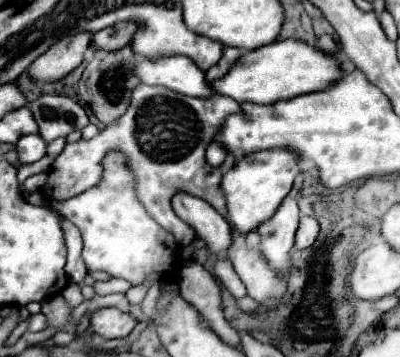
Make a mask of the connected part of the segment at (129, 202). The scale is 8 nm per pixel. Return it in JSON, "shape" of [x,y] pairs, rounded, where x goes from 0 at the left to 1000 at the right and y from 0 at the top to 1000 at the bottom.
{"shape":[[[273,429],[263,440],[263,490],[253,507],[253,524],[233,524],[223,535],[213,535],[208,546],[193,546],[163,569],[128,569],[133,580],[143,580],[143,591],[153,591],[153,602],[163,613],[173,613],[178,625],[188,625],[208,658],[208,731],[218,742],[223,759],[263,759],[283,776],[303,776],[318,782],[328,798],[348,798],[358,793],[368,765],[388,770],[383,798],[373,804],[373,821],[363,826],[363,838],[353,843],[358,871],[373,888],[388,888],[388,843],[398,826],[398,787],[413,776],[438,776],[438,754],[443,754],[443,731],[438,731],[438,709],[443,709],[443,686],[433,658],[423,658],[423,647],[403,647],[403,636],[393,636],[393,625],[383,625],[383,613],[373,613],[373,602],[363,602],[363,585],[353,580],[353,569],[343,569],[343,546],[333,535],[333,490],[323,490],[323,473],[313,468],[313,445],[303,429]]]}

